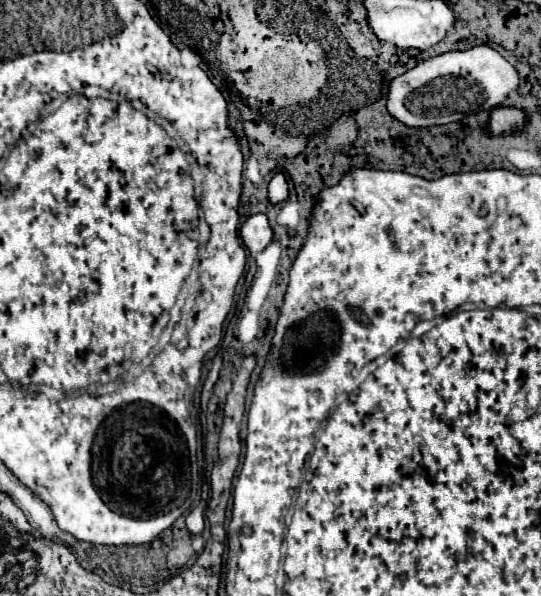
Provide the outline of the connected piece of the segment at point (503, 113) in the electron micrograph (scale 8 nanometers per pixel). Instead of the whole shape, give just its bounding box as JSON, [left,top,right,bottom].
[489,108,525,134]

